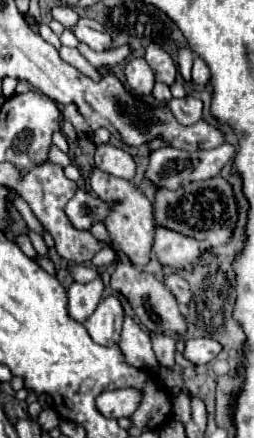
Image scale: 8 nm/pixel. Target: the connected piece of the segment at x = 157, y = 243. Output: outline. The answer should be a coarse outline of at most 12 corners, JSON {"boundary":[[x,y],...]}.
{"boundary":[[157,227],[153,255],[175,271],[201,263],[199,241]]}

